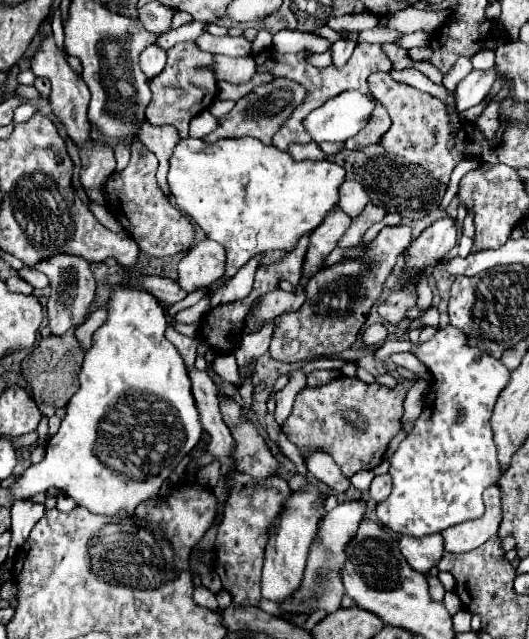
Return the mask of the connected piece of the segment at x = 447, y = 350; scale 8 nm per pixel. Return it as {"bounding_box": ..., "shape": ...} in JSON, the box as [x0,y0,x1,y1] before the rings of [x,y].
{"bounding_box":[375,325,510,537],"shape":[[[452,325],[438,329],[430,341],[418,345],[412,341],[387,341],[376,351],[375,358],[383,360],[398,351],[410,351],[426,363],[434,383],[412,433],[390,457],[394,489],[386,501],[378,503],[376,511],[384,527],[400,535],[422,537],[482,517],[482,493],[488,485],[498,483],[502,475],[490,417],[500,391],[508,385],[510,371],[490,353],[470,347],[466,333]]]}

